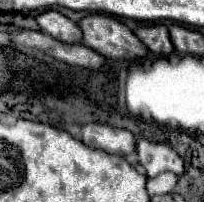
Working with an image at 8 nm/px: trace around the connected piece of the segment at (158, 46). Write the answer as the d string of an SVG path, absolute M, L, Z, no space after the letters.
M151 25L151 27L137 27L135 35L141 39L141 43L157 53L157 55L169 55L173 53L173 45L169 41L169 33L165 25Z

